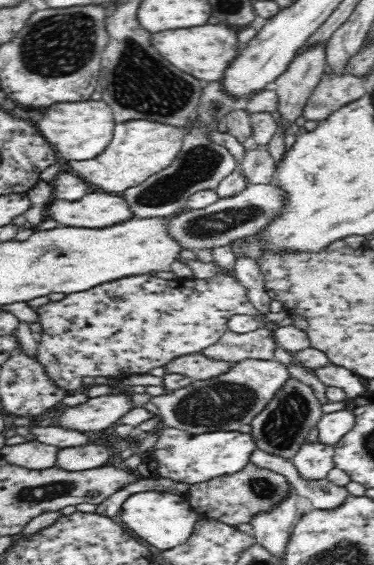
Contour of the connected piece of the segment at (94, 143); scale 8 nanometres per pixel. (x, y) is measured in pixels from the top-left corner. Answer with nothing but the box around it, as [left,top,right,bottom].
[38,101,114,161]

